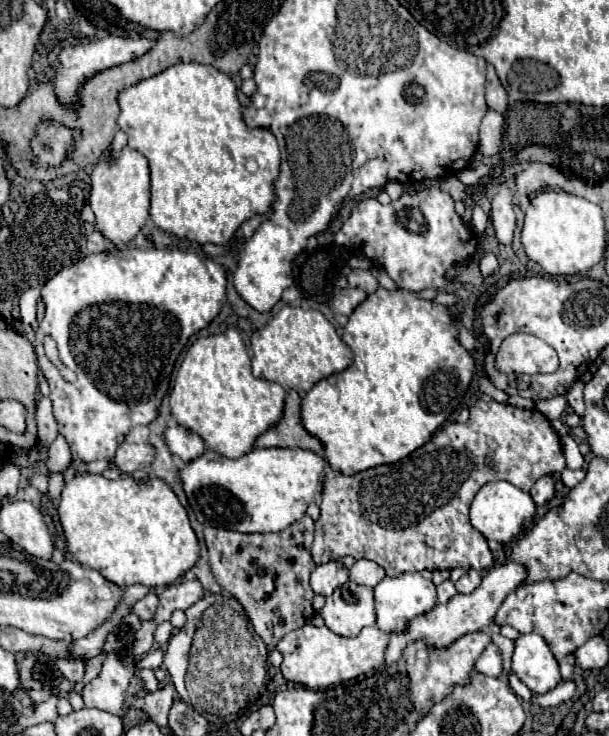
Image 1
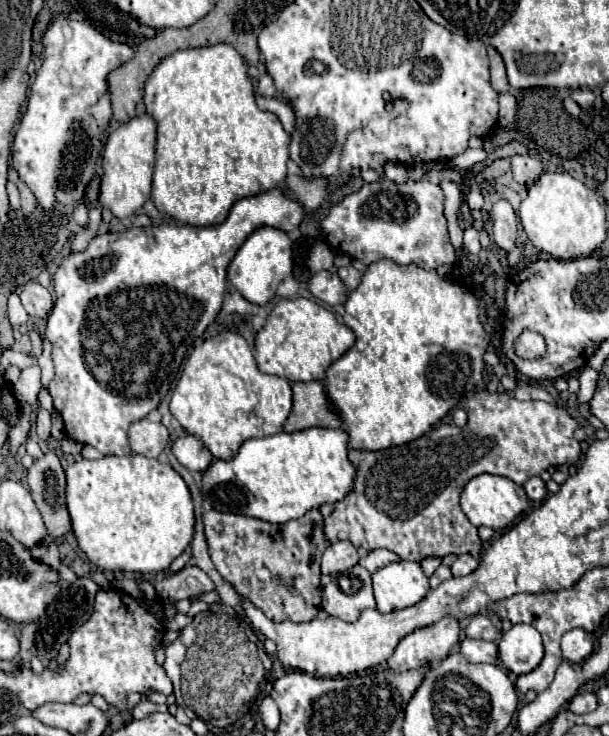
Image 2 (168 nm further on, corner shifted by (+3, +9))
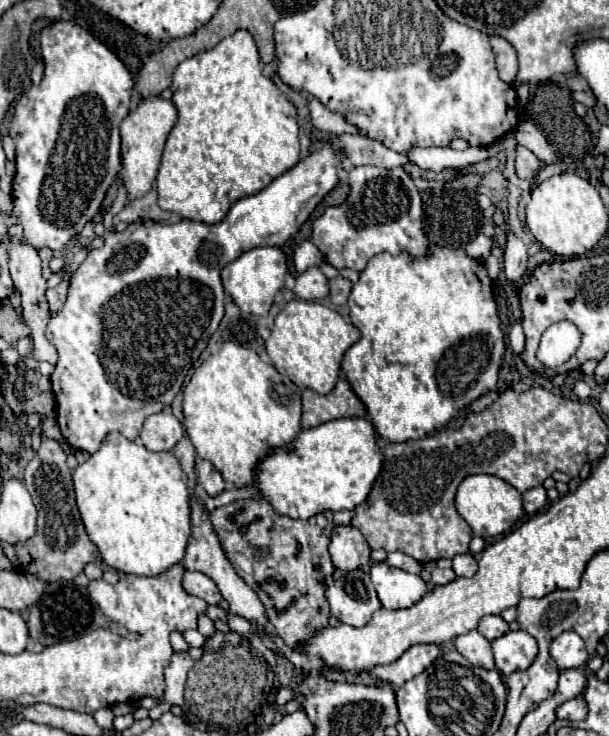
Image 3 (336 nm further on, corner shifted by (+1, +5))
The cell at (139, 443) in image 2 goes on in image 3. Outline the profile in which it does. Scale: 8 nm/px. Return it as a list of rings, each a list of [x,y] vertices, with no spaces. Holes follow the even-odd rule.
[[[172,413],[150,415],[140,431],[140,443],[148,451],[170,451],[184,435],[182,423]]]

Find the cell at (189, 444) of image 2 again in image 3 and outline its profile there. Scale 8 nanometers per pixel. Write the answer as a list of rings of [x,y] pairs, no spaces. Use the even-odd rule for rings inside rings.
[[[196,459],[194,471],[196,471],[196,481],[198,481],[198,485],[204,487],[208,495],[214,497],[214,495],[218,495],[218,493],[224,491],[224,487],[226,487],[226,485],[224,485],[224,479],[222,479],[222,475],[212,467],[210,461],[206,461],[206,459]]]

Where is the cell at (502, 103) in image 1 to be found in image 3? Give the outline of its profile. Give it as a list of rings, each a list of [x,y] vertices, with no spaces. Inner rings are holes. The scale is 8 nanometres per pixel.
[[[490,37],[490,45],[492,45],[494,55],[496,55],[496,69],[498,69],[500,79],[504,83],[512,85],[514,77],[518,73],[516,51],[510,47],[510,43],[506,43],[506,39],[498,39],[498,37]]]

